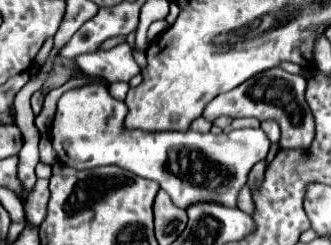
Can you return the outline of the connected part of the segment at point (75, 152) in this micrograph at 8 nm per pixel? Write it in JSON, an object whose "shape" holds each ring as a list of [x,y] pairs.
{"shape":[[[85,84],[65,92],[59,98],[57,114],[51,124],[51,142],[57,158],[75,170],[89,170],[107,164],[121,166],[141,178],[159,182],[181,208],[199,200],[213,200],[235,208],[237,194],[247,184],[247,174],[267,156],[271,146],[261,128],[243,128],[219,136],[193,130],[155,134],[145,134],[141,130],[129,132],[123,128],[125,114],[125,102],[115,100],[105,84]]]}

